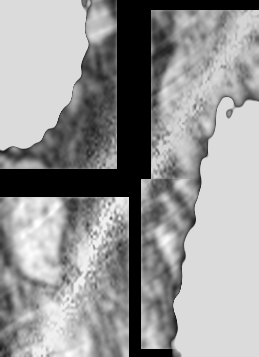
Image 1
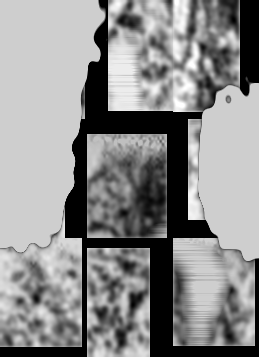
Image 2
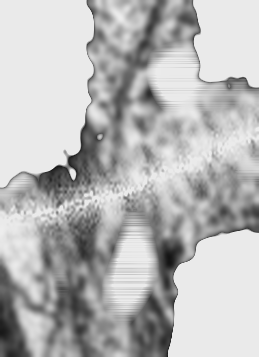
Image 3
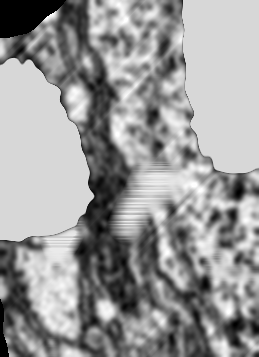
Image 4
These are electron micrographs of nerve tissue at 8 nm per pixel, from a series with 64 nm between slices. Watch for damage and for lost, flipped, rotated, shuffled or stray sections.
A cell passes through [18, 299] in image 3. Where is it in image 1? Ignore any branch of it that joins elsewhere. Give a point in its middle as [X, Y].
[71, 346]

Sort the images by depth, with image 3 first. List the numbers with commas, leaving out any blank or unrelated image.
3, 2, 4, 1

